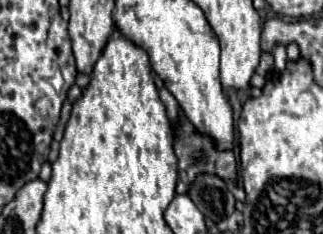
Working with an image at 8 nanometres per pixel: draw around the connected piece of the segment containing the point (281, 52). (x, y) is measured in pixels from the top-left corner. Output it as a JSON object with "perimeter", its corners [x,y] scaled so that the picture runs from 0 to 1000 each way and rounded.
{"perimeter":[[[858,197],[858,205],[845,214],[845,248],[851,248],[858,316],[876,316],[882,291],[889,291],[889,231],[882,231],[882,205],[876,205],[876,197]]]}

